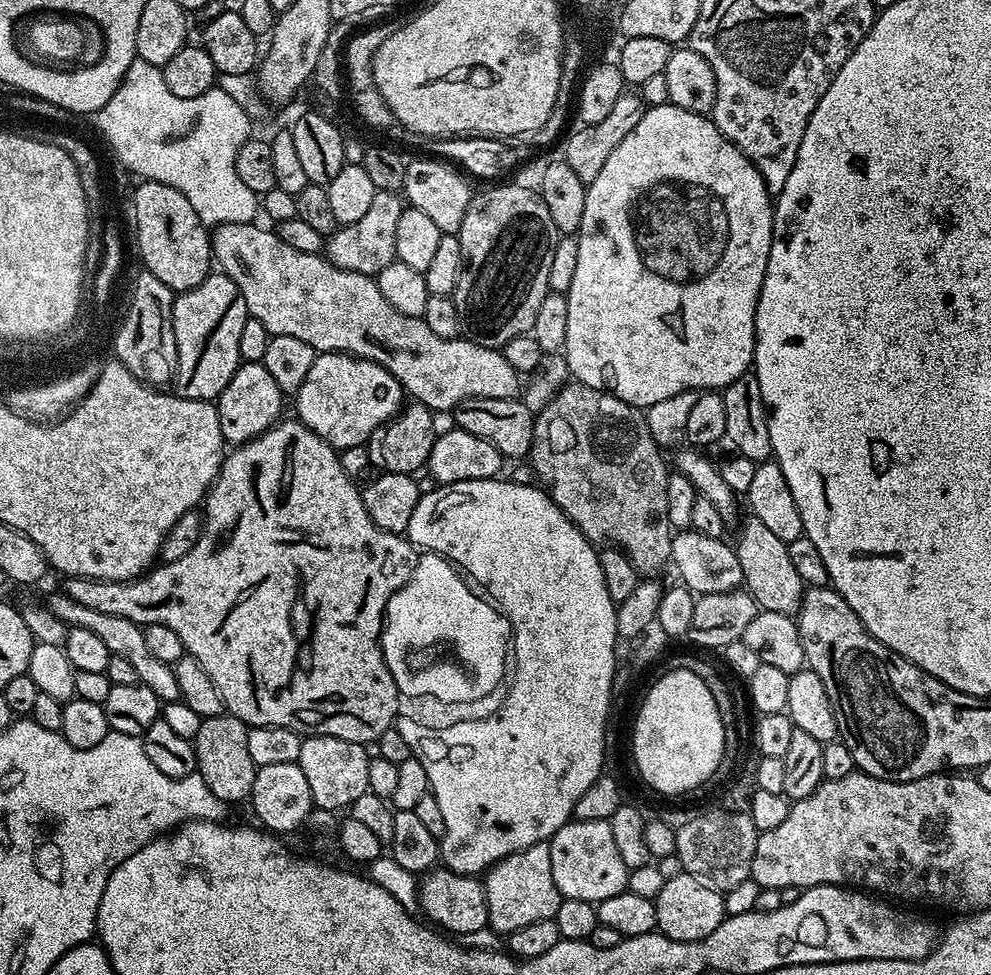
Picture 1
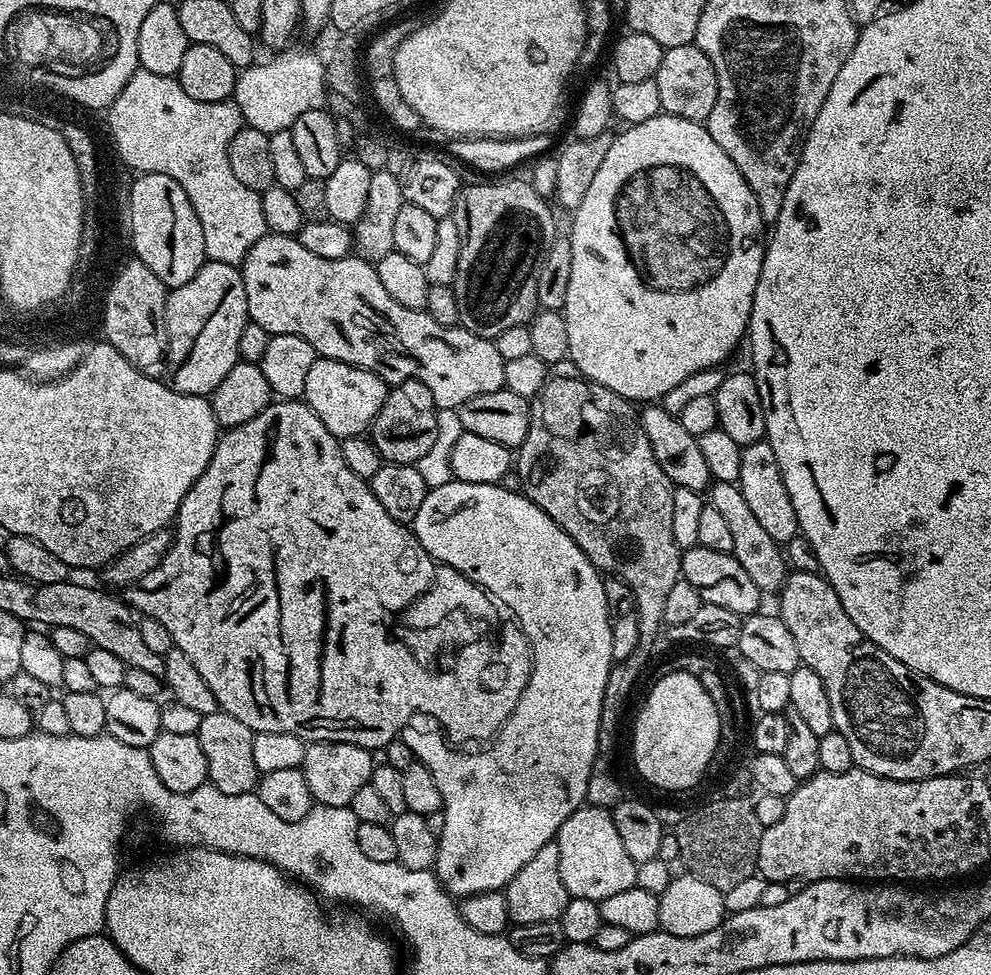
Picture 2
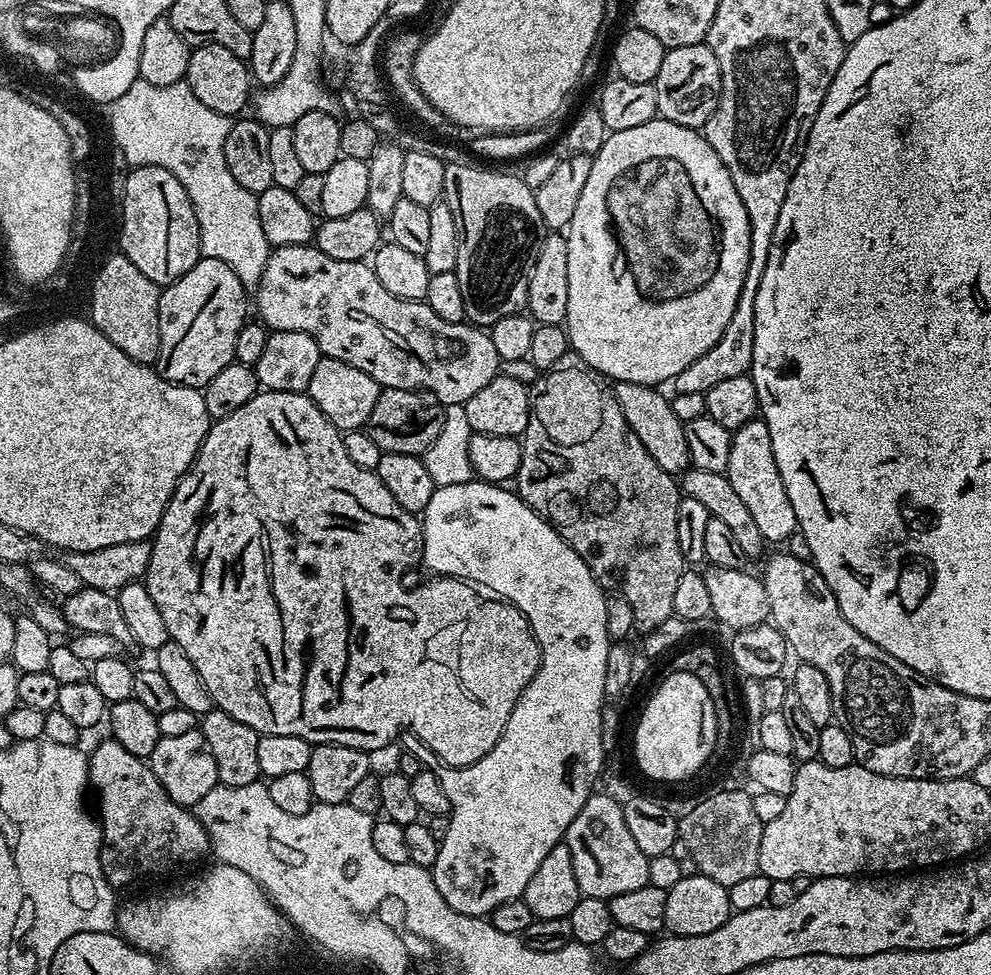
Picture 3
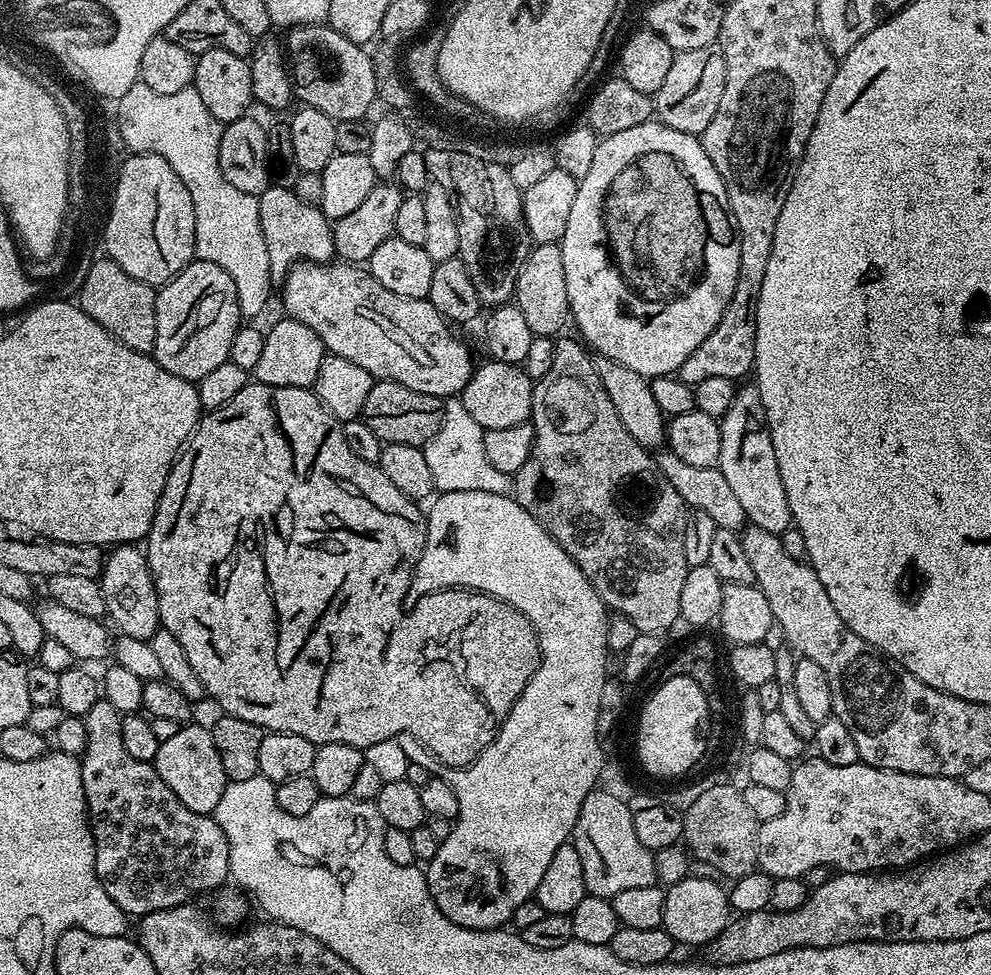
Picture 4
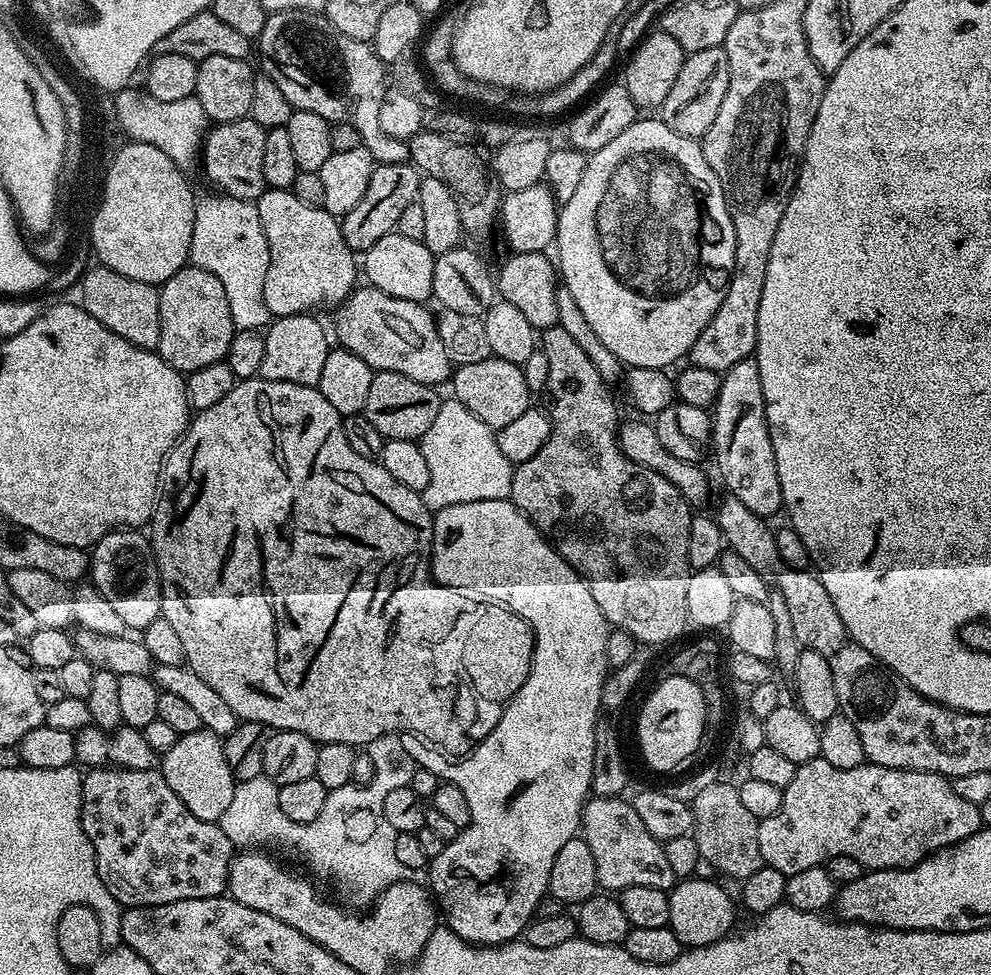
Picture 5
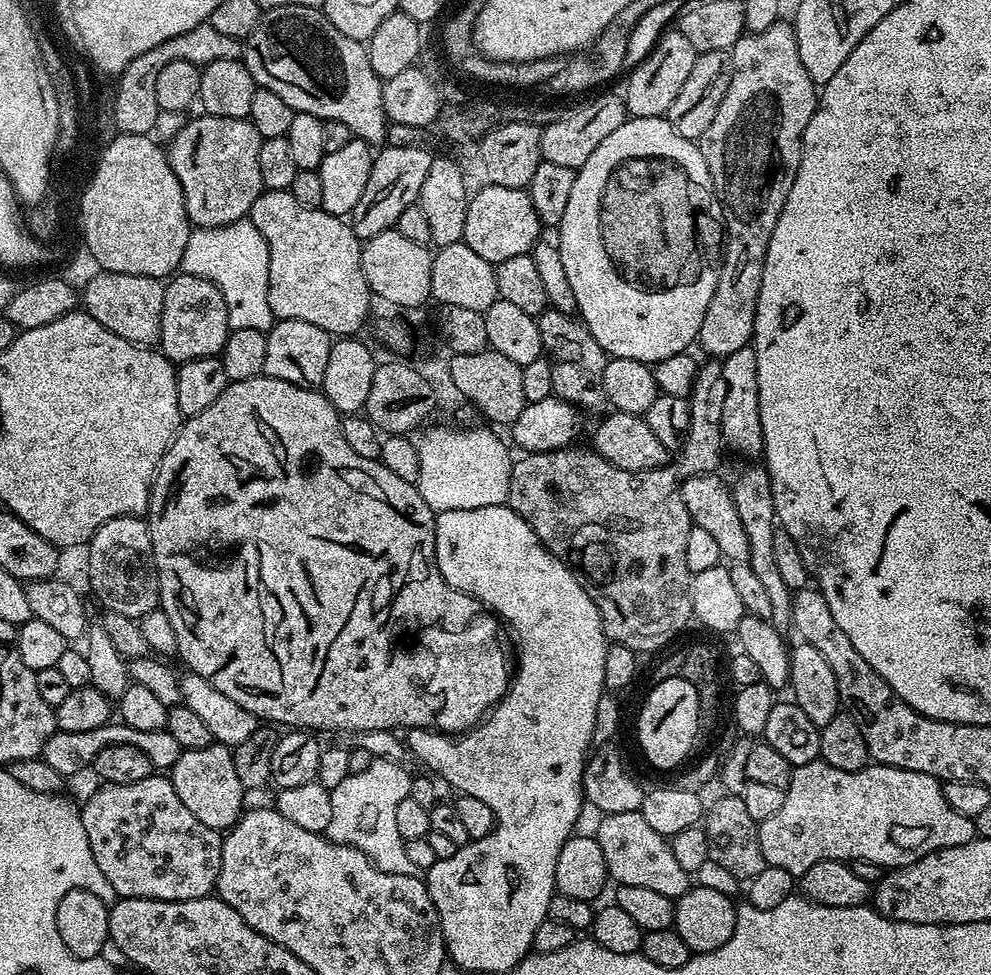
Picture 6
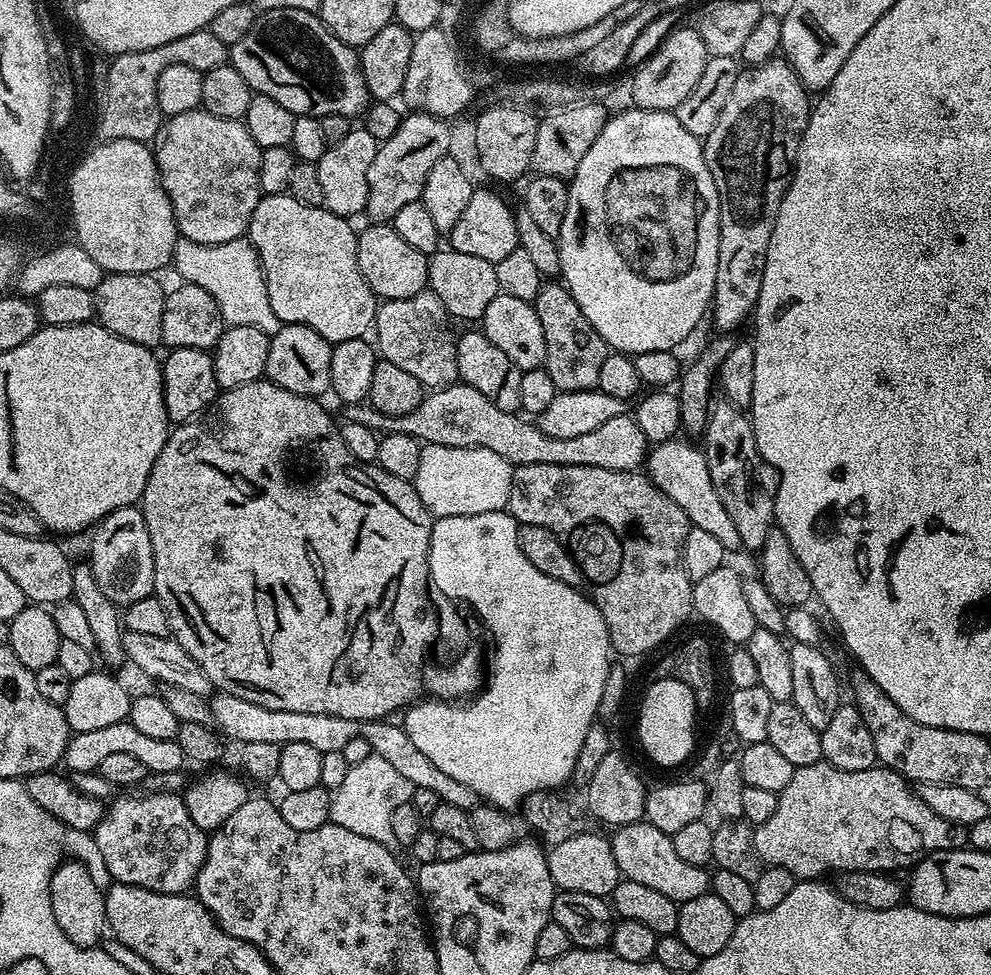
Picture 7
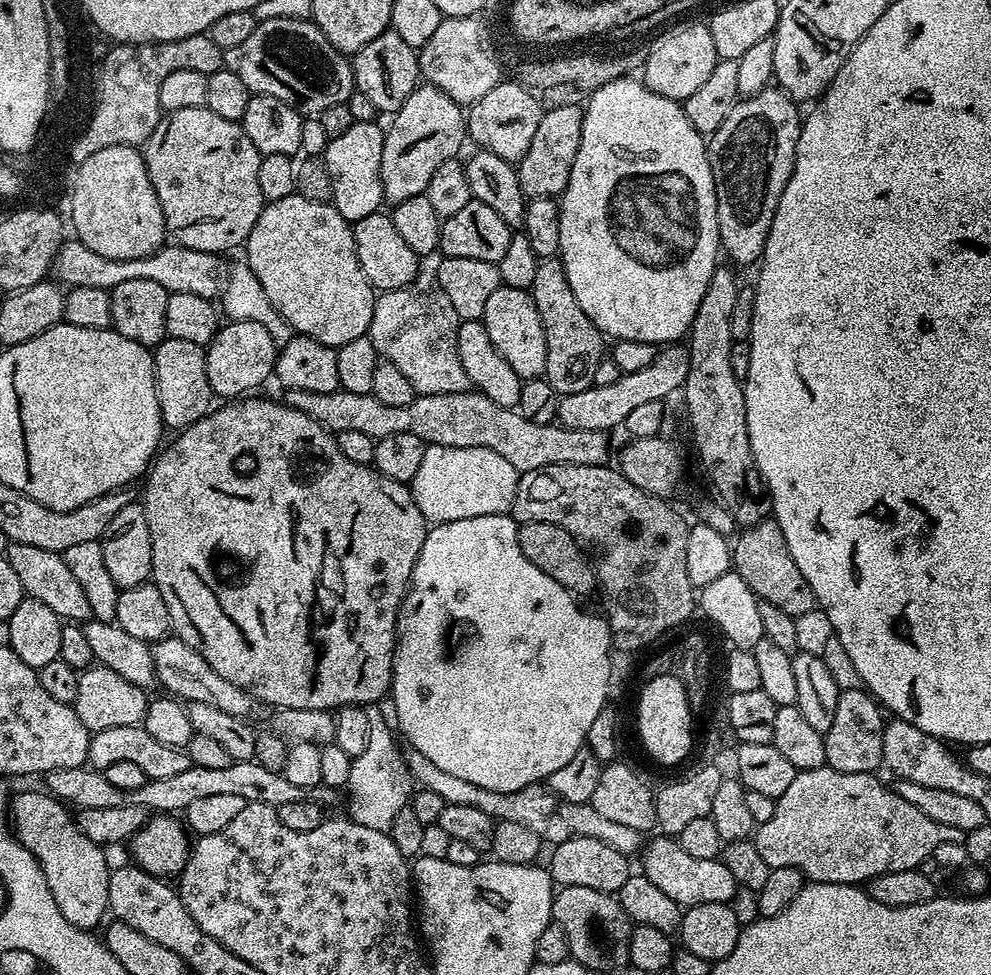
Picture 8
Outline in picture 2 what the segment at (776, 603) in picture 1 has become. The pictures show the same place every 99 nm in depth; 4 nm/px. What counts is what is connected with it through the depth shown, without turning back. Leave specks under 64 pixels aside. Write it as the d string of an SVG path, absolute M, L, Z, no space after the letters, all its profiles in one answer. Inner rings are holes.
M718 480L711 485L711 492L710 502L714 506L714 510L718 510L718 514L722 514L722 518L726 518L726 523L731 531L734 541L734 550L731 552L733 558L741 564L742 570L746 570L746 574L750 574L754 586L758 586L761 593L779 593L790 571L785 549L776 544L774 538L770 538L770 534L766 534L766 529L758 523L758 517L750 510L746 498L742 498L739 483L731 484Z

